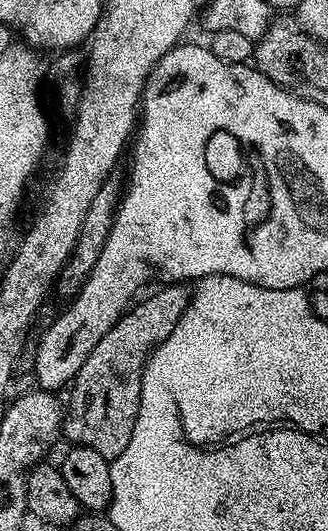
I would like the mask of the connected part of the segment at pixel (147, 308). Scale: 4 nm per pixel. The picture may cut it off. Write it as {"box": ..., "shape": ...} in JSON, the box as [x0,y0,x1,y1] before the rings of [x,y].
{"box":[63,283,191,458],"shape":[[[184,283],[166,284],[156,290],[158,292],[151,293],[146,300],[138,299],[120,320],[113,323],[111,330],[99,338],[99,346],[91,350],[87,362],[83,362],[79,374],[71,381],[63,421],[63,436],[70,440],[70,445],[89,447],[108,458],[123,456],[130,451],[129,443],[137,428],[141,406],[145,361],[151,349],[163,343],[167,334],[175,330],[179,318],[187,310],[191,295]]]}

